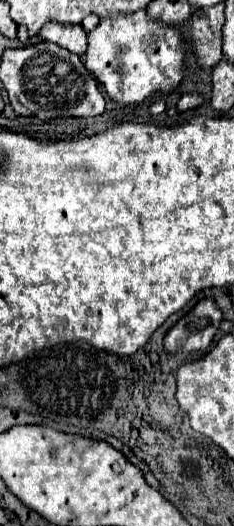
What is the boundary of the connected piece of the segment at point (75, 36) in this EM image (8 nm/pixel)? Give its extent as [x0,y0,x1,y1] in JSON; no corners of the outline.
[39,21,87,57]

